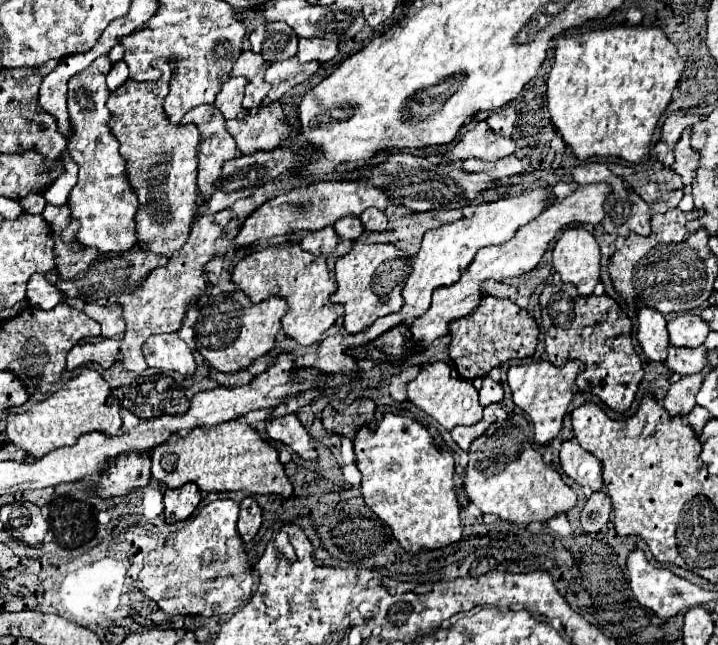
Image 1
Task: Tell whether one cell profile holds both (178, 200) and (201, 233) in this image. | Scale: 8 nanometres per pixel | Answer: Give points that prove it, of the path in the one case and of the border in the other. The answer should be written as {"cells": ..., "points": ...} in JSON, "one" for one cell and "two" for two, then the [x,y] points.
{"cells":"two","points":[[168,258],[175,256],[175,254],[177,252],[180,252],[184,248],[184,245],[188,242],[191,233],[191,226],[195,221],[195,217]]}

